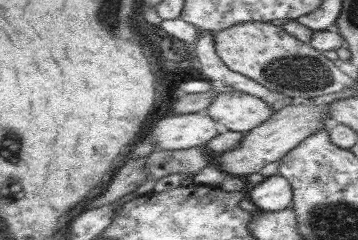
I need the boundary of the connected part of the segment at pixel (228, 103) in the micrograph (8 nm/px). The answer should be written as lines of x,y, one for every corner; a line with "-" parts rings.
234,89
218,93
207,113
231,131
250,132
265,124
275,111
263,98

